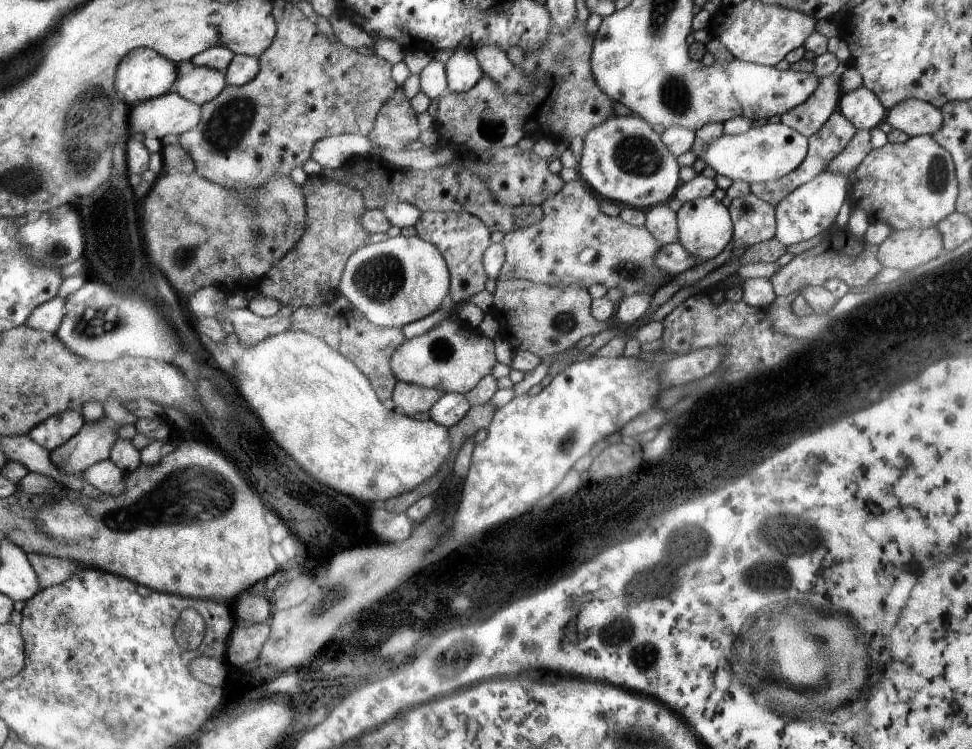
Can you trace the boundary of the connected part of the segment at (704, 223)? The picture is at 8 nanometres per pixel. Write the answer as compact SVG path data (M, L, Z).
M713 195L697 197L684 202L676 211L676 224L678 226L678 243L687 253L698 258L698 264L717 256L732 240L732 220L728 208L723 206L721 201L717 201Z

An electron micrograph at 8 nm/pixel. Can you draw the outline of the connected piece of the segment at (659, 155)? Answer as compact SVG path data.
M616 115L604 120L603 123L591 128L582 138L582 153L578 160L578 168L581 180L587 182L587 186L599 199L617 202L621 206L647 209L656 204L667 202L667 198L676 192L679 184L677 176L677 162L675 157L665 148L659 140L659 134L653 132L641 117L630 115Z

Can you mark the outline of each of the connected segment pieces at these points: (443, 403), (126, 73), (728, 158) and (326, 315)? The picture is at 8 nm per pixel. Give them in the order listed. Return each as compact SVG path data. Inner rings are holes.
M443 393L430 407L428 414L435 423L451 428L459 422L470 405L461 393Z
M134 48L116 74L121 99L134 104L171 92L177 80L177 65L150 48Z
M783 123L751 127L738 135L721 135L699 156L717 175L750 185L775 180L791 172L805 158L808 138Z
M323 304L315 308L300 306L290 314L290 325L287 330L303 331L319 340L325 341L331 348L339 344L339 322L335 312L329 305Z

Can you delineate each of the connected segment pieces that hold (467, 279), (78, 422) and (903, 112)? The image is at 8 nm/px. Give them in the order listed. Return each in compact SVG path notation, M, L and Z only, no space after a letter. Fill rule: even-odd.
M423 211L414 224L415 236L436 245L447 261L448 271L451 273L450 291L453 303L465 301L471 294L483 290L487 275L483 265L483 254L491 244L490 230L479 217L466 212L433 212Z
M67 409L50 416L30 430L30 435L35 442L50 451L71 440L85 426L86 418L81 411Z
M905 99L885 113L884 121L907 136L933 135L940 130L943 116L940 109L919 99Z

